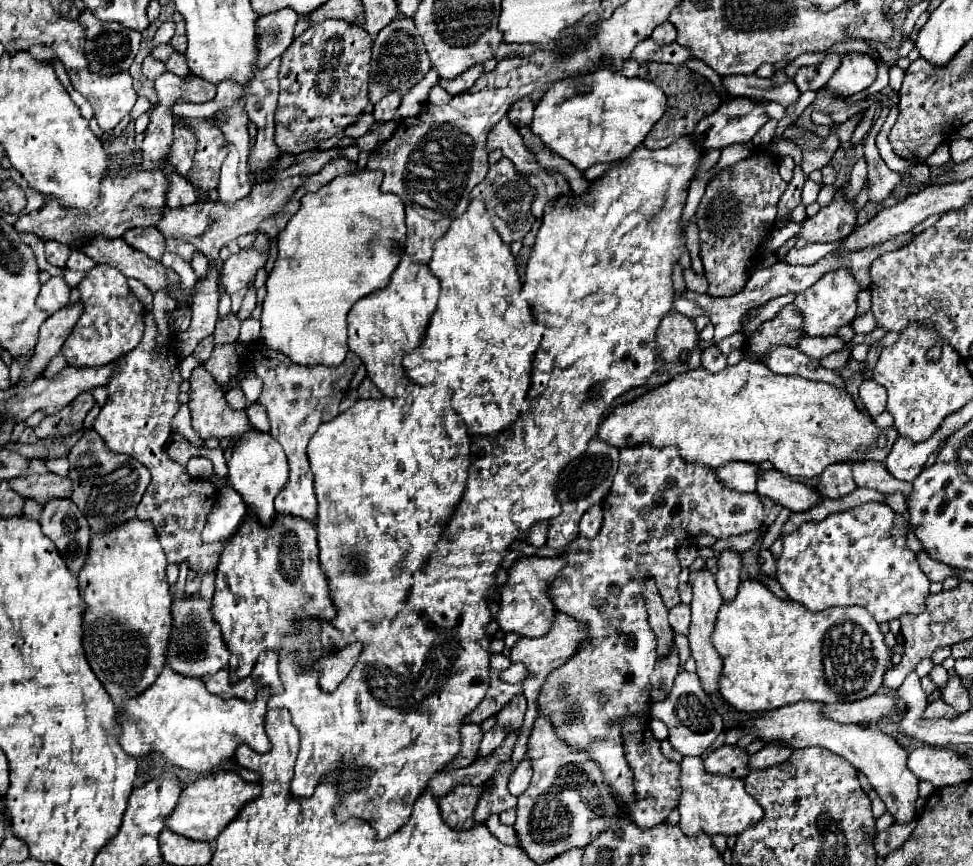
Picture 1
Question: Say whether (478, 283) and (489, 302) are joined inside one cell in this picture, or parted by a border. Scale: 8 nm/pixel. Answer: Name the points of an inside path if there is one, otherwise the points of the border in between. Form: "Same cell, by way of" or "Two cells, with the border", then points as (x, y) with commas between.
Same cell, by way of (479, 291)

